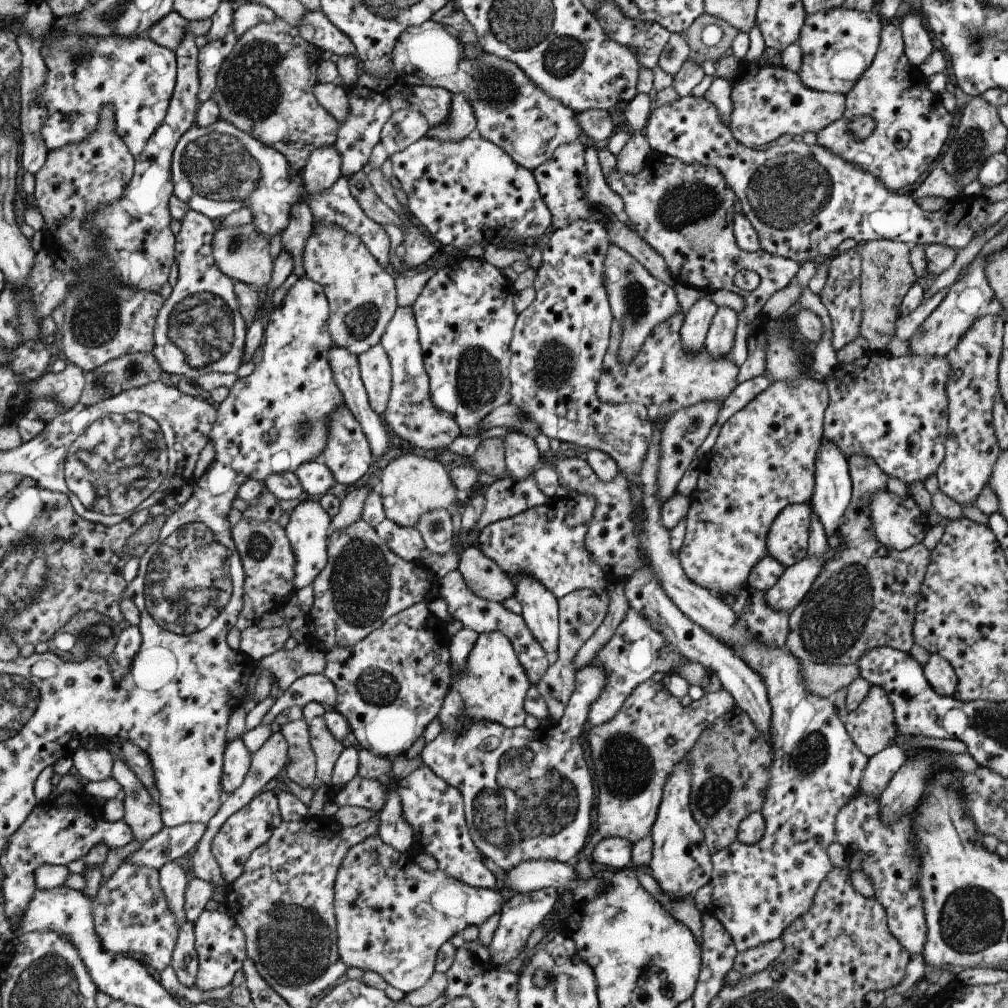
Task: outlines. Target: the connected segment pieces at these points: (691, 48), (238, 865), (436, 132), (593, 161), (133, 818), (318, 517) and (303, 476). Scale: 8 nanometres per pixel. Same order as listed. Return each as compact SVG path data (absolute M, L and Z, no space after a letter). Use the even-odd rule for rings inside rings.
M705 12L701 13L686 30L686 43L688 44L688 60L699 65L705 60L714 63L722 55L729 52L733 38L737 36L738 30L735 30L730 24L724 20L715 18ZM708 24L715 24L721 30L721 40L713 46L706 46L701 42L701 30Z
M271 786L257 792L249 800L249 803L227 817L227 820L221 824L210 842L212 857L216 860L221 878L226 884L231 884L231 882L239 878L239 874L243 872L243 864L247 862L251 852L258 846L265 844L279 824L281 824L281 820L277 798Z
M454 94L450 97L450 112L447 120L439 126L429 126L423 138L437 140L437 142L459 142L476 127L473 110L463 94Z
M593 147L584 148L585 174L587 174L587 184L583 190L583 198L587 202L593 202L596 206L603 206L617 221L627 223L625 220L625 210L621 198L607 186L605 178L599 169L599 162Z
M121 760L113 762L110 778L115 780L123 790L122 820L131 829L133 840L141 844L157 834L163 828L163 824L160 808L153 795Z
M308 499L296 505L288 516L284 530L291 552L293 552L292 555L295 556L293 586L296 590L311 584L315 576L327 564L326 540L328 539L327 528L330 521L330 516L321 508L318 501Z
M320 459L299 464L293 474L309 496L323 496L329 488L333 488L336 484L333 475Z

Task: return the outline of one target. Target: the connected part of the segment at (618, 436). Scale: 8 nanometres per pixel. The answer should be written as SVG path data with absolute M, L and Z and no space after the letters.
M575 220L569 226L554 230L547 244L542 246L542 262L535 271L532 287L535 296L531 304L517 314L509 341L509 404L517 406L521 418L537 424L539 432L547 438L559 442L577 444L599 452L605 452L627 480L629 498L633 502L632 516L635 528L643 522L641 496L644 490L641 483L641 462L649 446L652 422L642 404L619 403L611 405L601 402L596 396L596 384L600 375L603 355L609 339L609 324L612 314L603 284L603 258L607 252L607 231L602 223L591 220Z

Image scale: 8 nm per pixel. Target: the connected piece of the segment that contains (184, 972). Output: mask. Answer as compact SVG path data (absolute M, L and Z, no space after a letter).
M185 921L179 928L170 964L179 984L193 990L197 974L197 958L194 949L194 932L192 922Z

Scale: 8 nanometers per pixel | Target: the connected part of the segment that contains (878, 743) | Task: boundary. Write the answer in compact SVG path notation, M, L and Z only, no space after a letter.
M869 686L859 706L848 711L843 726L853 744L867 758L881 752L898 734L891 702L879 686Z

